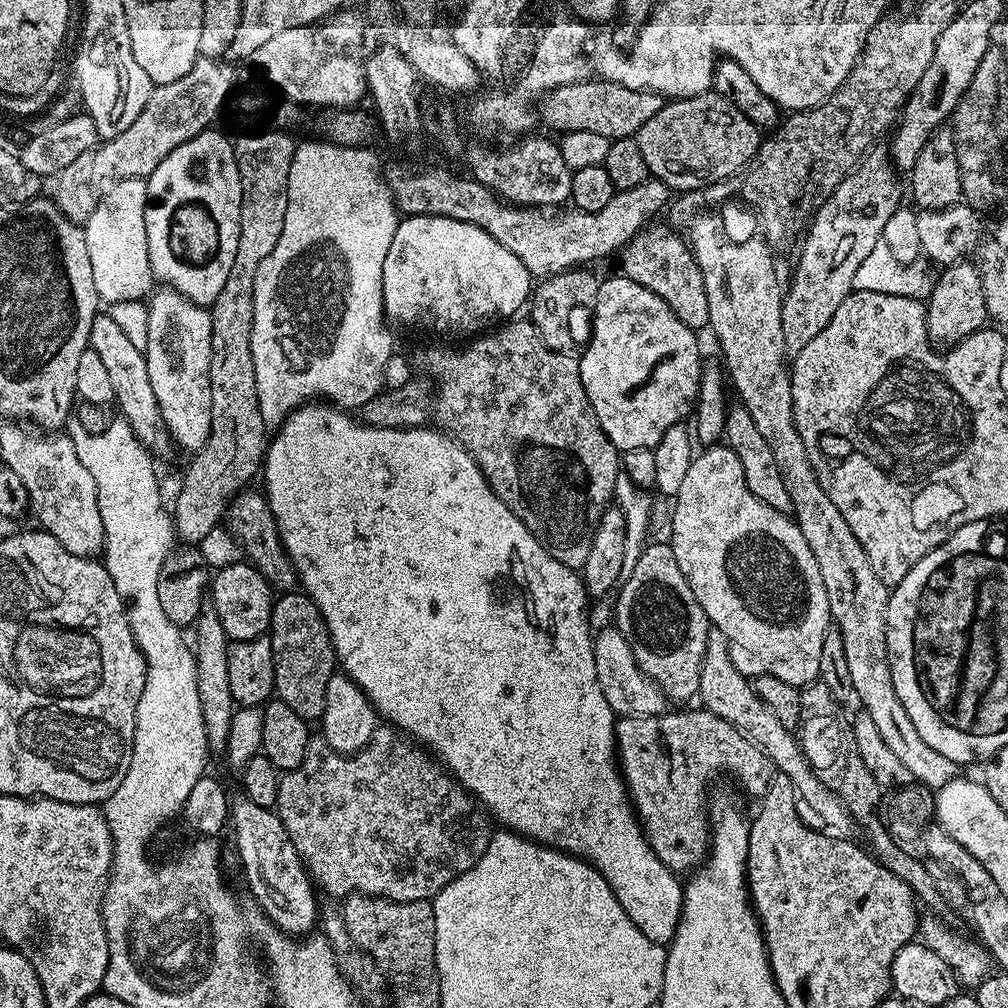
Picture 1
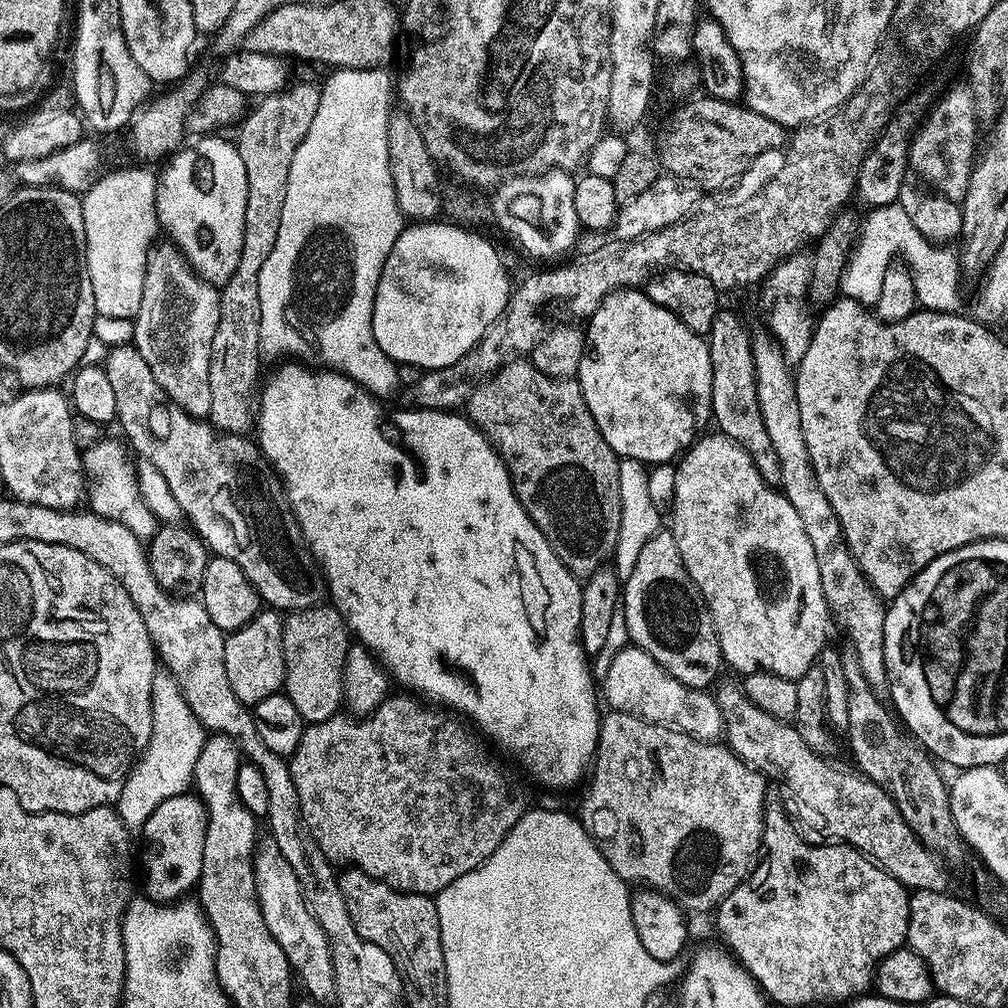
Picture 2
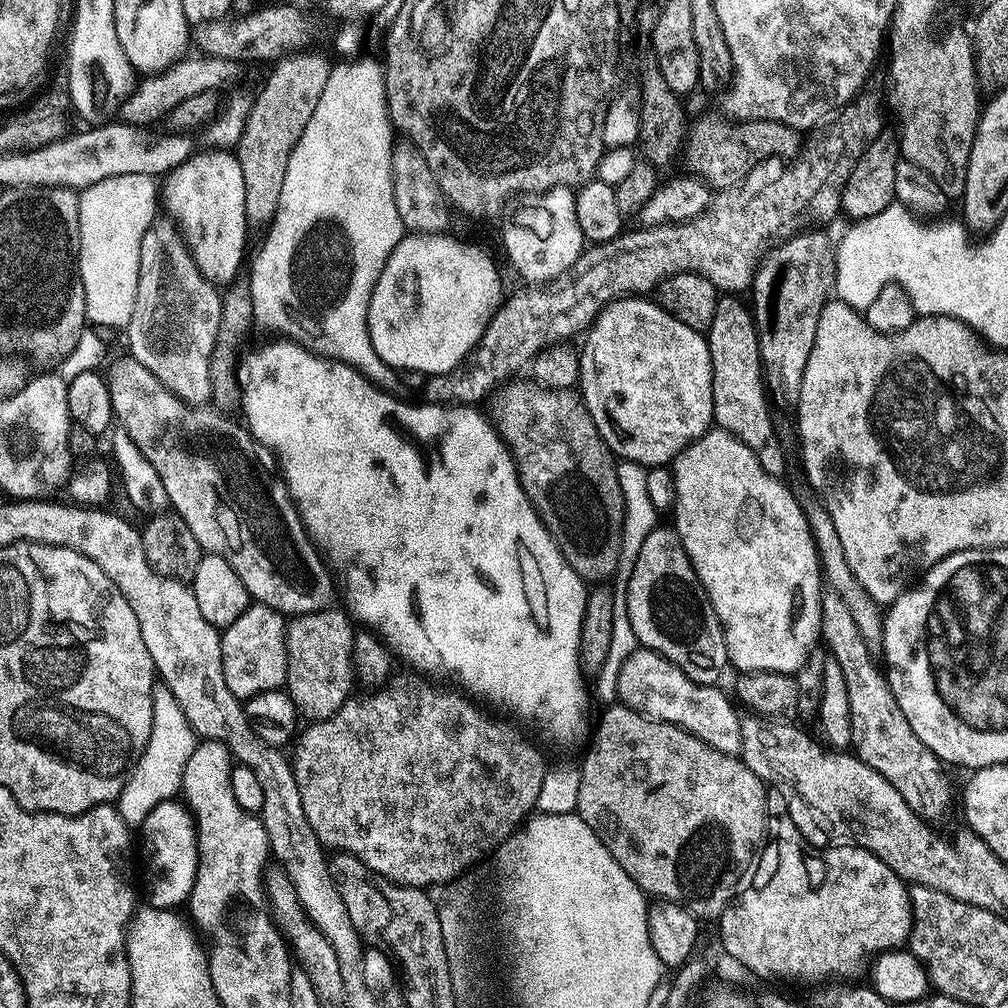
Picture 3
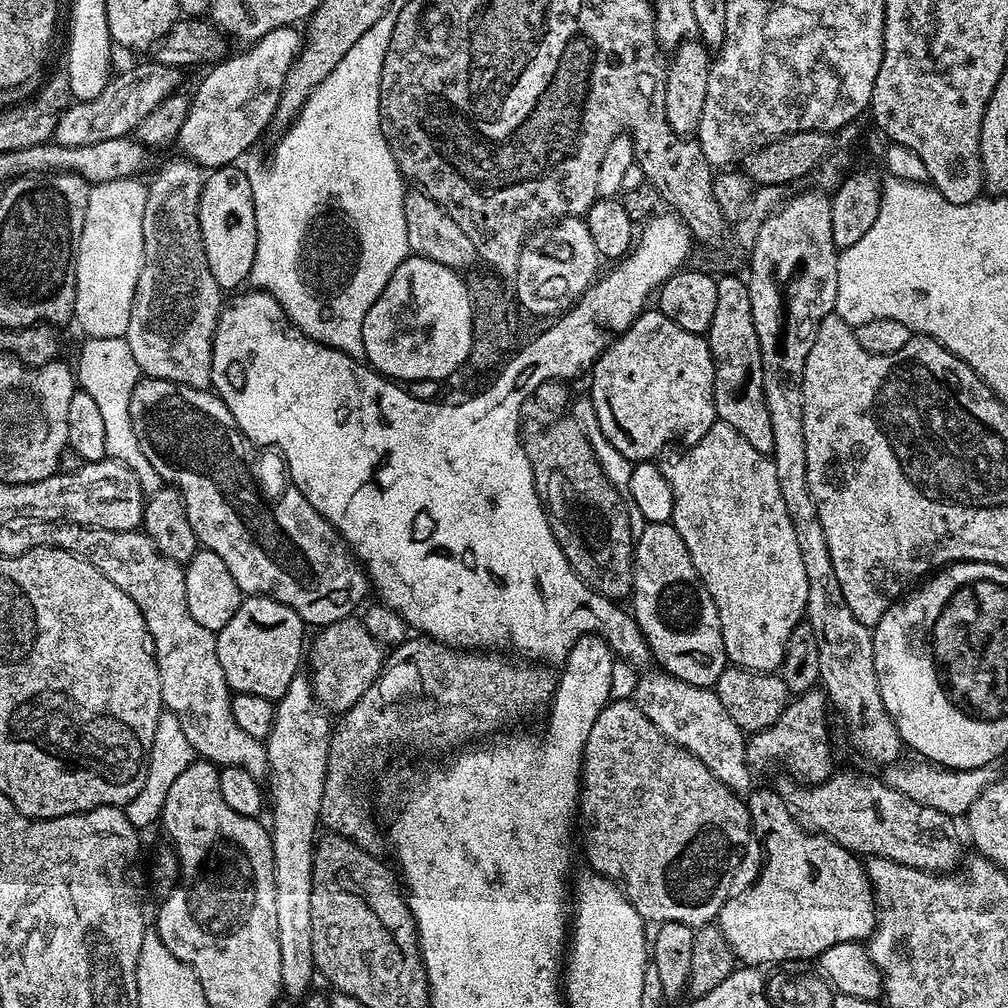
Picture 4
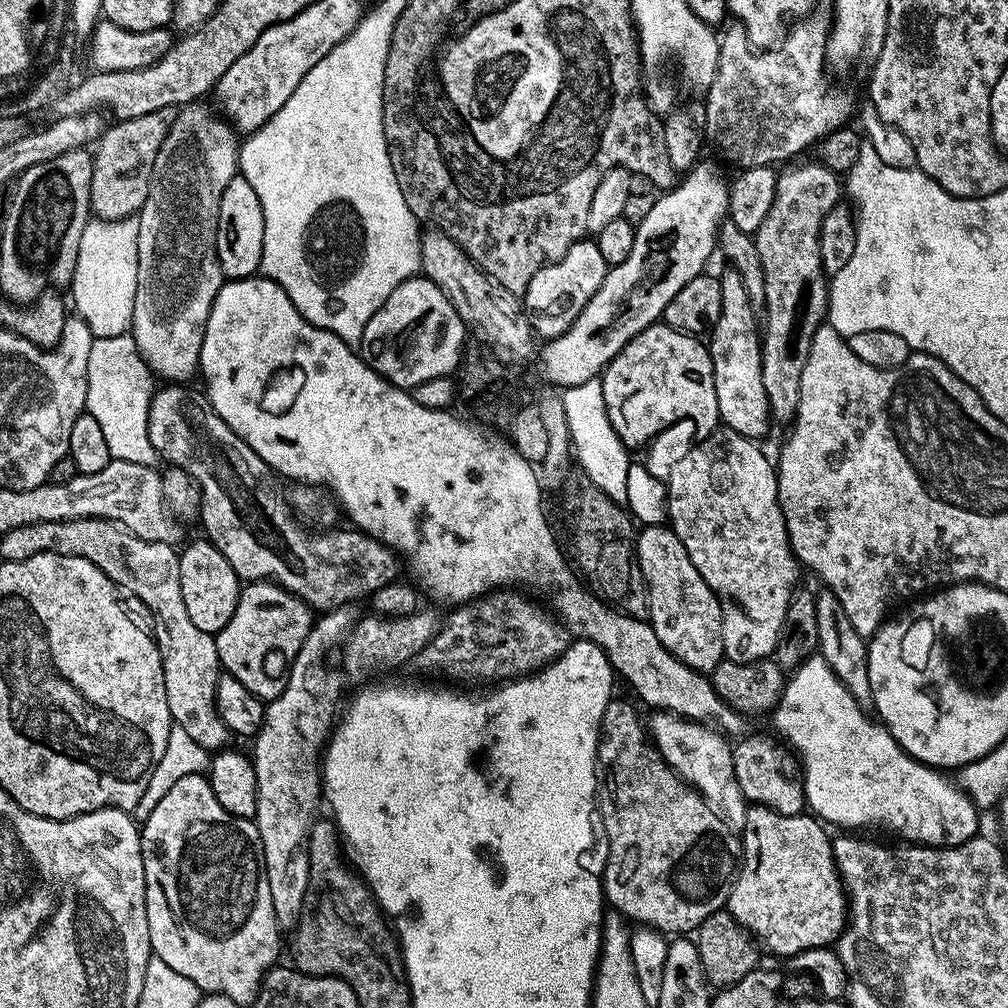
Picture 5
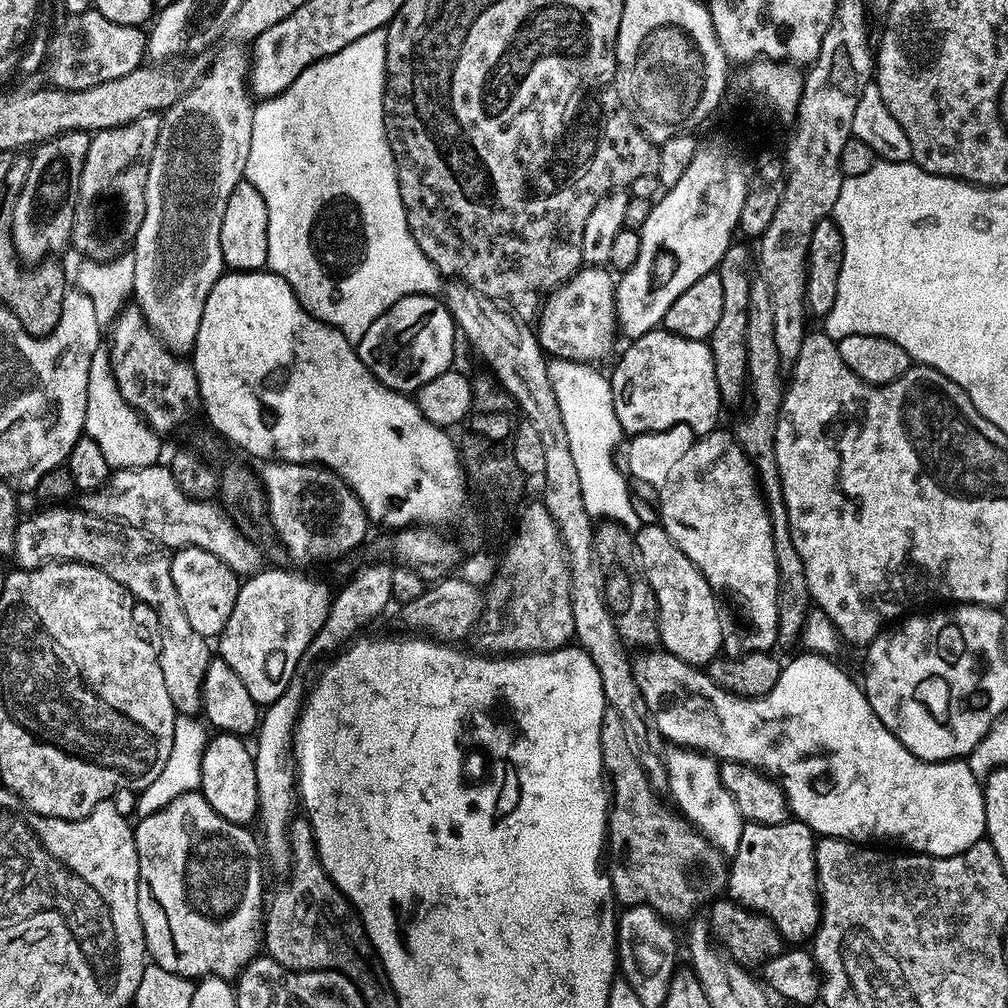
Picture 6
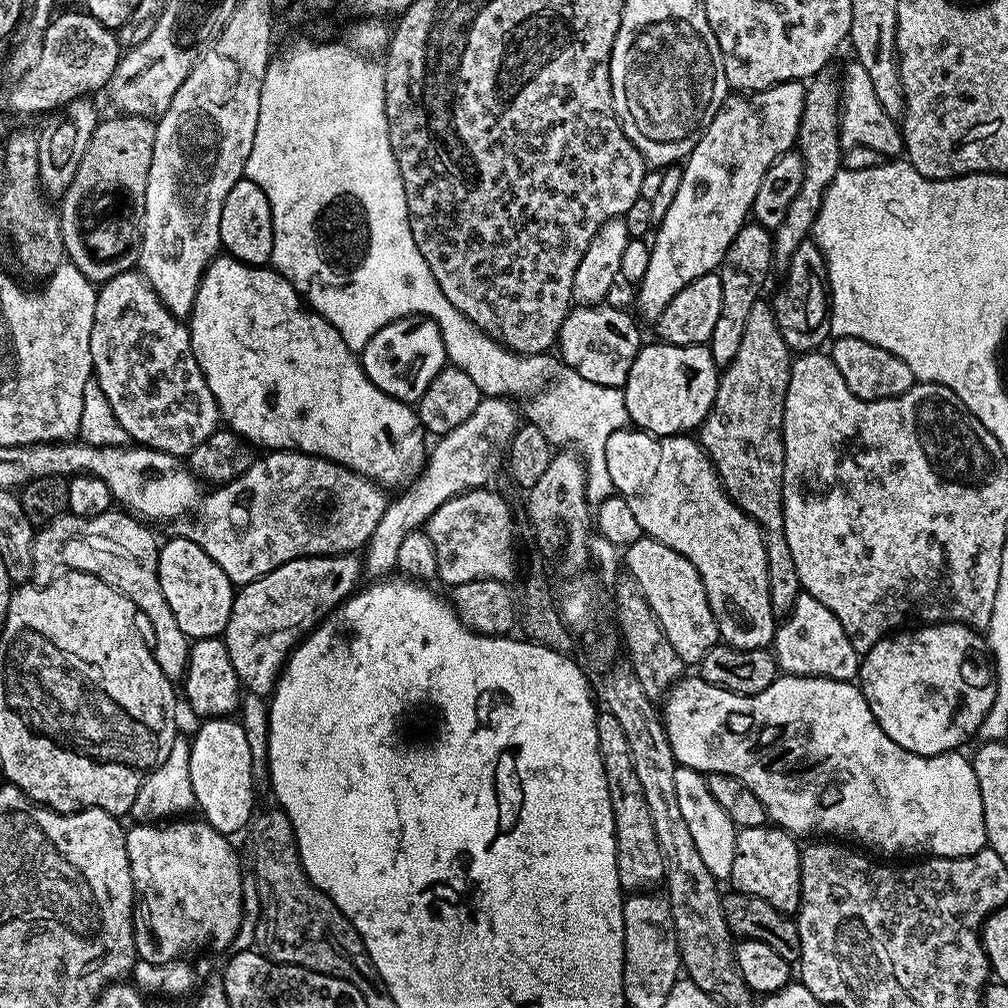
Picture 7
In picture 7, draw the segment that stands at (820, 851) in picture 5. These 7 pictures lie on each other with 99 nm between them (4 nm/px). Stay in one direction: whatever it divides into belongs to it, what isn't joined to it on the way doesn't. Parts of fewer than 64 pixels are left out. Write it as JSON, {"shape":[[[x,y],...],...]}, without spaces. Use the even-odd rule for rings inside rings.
{"shape":[[[742,828],[736,834],[736,857],[730,877],[735,891],[754,894],[762,902],[770,902],[774,910],[796,914],[800,911],[800,854],[797,837],[782,828]]]}

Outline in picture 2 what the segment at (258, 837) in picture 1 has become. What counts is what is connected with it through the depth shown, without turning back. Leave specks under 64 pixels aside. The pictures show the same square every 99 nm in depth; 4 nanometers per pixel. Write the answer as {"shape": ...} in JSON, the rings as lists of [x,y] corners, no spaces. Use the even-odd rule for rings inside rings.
{"shape":[[[264,834],[257,839],[252,857],[256,897],[262,910],[262,918],[266,922],[266,930],[274,934],[274,942],[282,946],[282,954],[286,954],[288,964],[293,970],[295,979],[304,983],[304,988],[320,1004],[336,1003],[336,983],[334,968],[330,958],[330,946],[322,926],[310,914],[300,889],[298,878],[290,862],[286,862],[282,850],[278,850],[278,842],[270,834]]]}

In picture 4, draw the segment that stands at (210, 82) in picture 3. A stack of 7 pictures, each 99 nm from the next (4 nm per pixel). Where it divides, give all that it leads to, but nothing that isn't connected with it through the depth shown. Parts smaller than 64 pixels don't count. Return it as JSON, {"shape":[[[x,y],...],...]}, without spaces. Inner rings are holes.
{"shape":[[[149,62],[124,72],[121,76],[113,75],[106,90],[93,100],[72,102],[61,111],[56,123],[55,143],[62,146],[94,146],[94,142],[106,142],[106,138],[122,138],[135,133],[138,122],[181,87],[181,69],[171,68],[165,64]]]}

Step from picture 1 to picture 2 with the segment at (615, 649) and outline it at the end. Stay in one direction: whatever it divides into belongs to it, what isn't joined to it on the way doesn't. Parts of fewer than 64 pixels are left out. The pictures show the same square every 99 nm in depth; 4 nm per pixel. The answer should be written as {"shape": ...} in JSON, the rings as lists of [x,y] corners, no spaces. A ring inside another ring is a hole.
{"shape":[[[635,646],[620,648],[612,656],[604,672],[602,700],[614,712],[625,712],[651,724],[666,724],[678,732],[686,732],[697,740],[715,741],[724,731],[715,695],[703,688],[691,688],[671,676],[646,650]]]}

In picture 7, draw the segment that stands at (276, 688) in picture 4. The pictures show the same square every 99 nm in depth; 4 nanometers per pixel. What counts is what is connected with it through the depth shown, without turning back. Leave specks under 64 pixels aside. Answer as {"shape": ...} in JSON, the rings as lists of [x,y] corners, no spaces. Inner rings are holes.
{"shape":[[[359,555],[303,556],[278,566],[278,570],[270,570],[270,574],[254,582],[243,585],[233,595],[230,622],[222,637],[241,685],[253,696],[271,697],[293,648],[316,627],[318,621],[325,620],[357,591],[361,583],[360,576],[362,577],[362,560]]]}

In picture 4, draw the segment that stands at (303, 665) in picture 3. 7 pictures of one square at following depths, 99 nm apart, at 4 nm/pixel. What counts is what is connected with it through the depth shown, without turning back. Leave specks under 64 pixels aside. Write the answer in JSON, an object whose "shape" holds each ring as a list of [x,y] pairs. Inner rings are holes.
{"shape":[[[355,615],[347,616],[345,620],[339,620],[333,624],[325,624],[319,629],[316,637],[310,640],[310,656],[312,652],[312,672],[310,679],[312,689],[316,695],[316,701],[319,702],[324,711],[329,714],[343,714],[370,690],[370,686],[380,677],[382,669],[386,664],[386,652],[382,645],[372,637],[370,630],[366,630],[363,619]]]}

